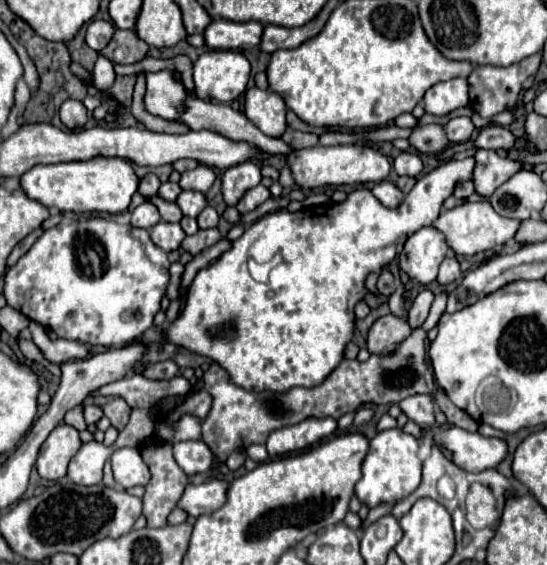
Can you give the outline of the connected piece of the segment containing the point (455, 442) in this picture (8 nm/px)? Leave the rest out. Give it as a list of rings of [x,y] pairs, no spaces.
[[[436,426],[432,438],[436,444],[446,446],[454,456],[454,464],[464,468],[466,472],[496,468],[508,456],[508,444],[504,440],[472,434],[458,426],[452,426],[448,430]]]

